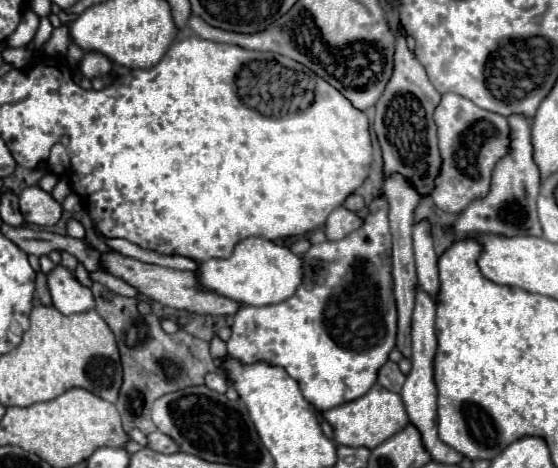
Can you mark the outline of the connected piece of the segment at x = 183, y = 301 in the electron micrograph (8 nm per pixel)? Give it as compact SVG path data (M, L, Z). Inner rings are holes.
M117 251L101 253L101 269L123 279L131 287L135 287L141 295L145 295L153 301L159 301L167 307L173 307L173 309L185 309L185 311L199 313L199 315L235 315L235 311L241 307L241 303L237 303L237 301L231 301L231 299L221 297L211 291L201 291L197 287L197 277L193 271L179 271L179 269L169 269L169 267L161 267L161 265L149 265L149 263L125 257Z

